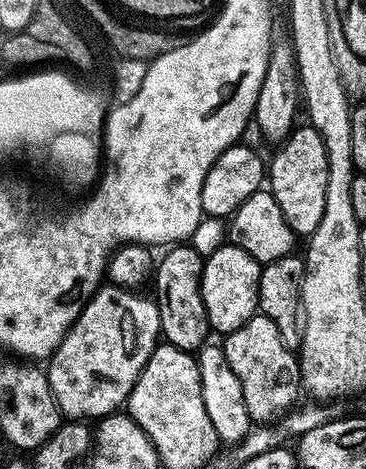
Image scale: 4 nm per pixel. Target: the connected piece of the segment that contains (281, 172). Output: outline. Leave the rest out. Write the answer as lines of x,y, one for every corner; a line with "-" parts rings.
304,123
293,128
284,138
280,149
273,155
266,169
266,181
270,191
282,207
282,215
297,235
311,235
322,223
322,211
326,211
326,179
328,178
328,160
322,135
311,124

